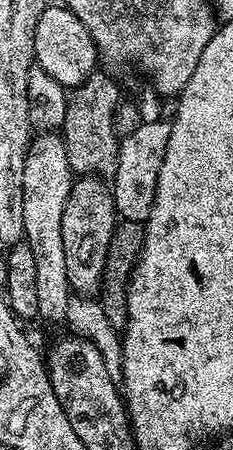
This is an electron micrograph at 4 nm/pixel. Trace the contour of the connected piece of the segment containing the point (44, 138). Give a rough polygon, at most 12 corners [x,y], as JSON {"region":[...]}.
{"region":[[34,134],[23,165],[23,239],[39,268],[39,316],[75,294],[63,208],[75,172],[64,138]]}

